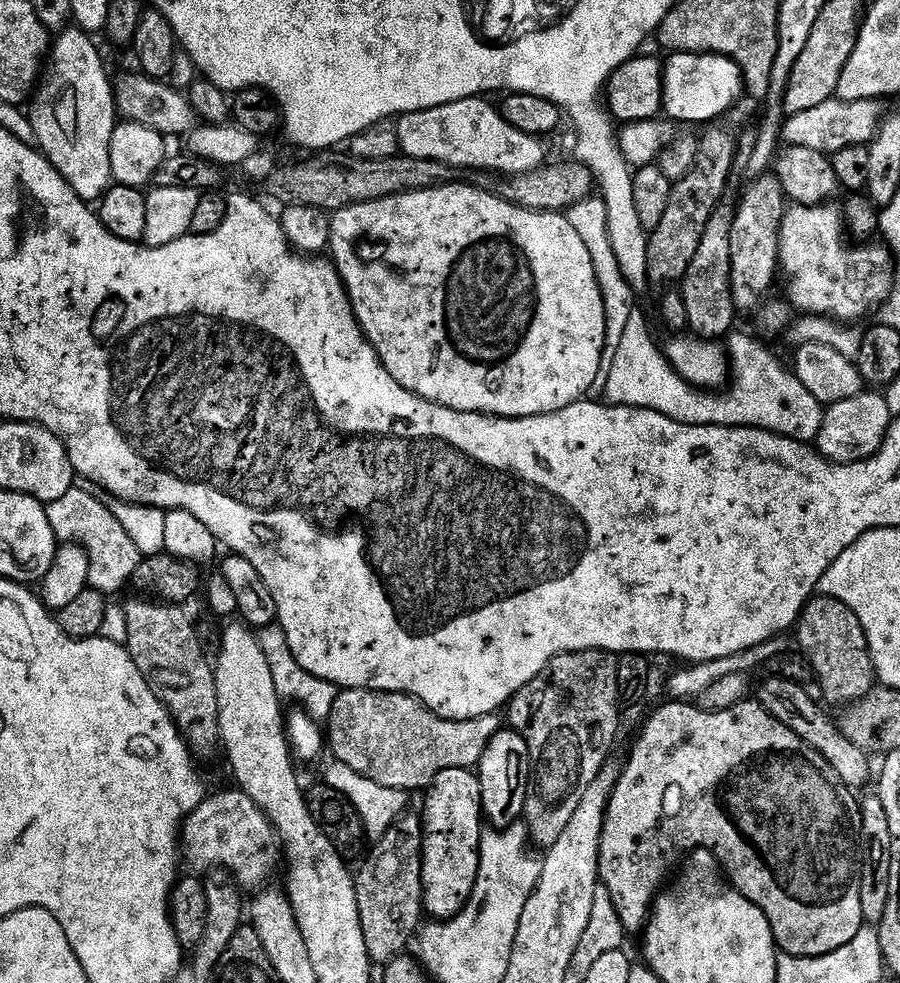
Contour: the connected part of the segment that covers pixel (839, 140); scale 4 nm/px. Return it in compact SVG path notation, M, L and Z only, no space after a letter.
M829 98L822 106L814 106L814 110L793 112L784 120L782 139L785 145L806 146L806 150L818 150L831 154L850 146L869 145L876 133L878 121L881 119L881 105L874 100L846 102Z

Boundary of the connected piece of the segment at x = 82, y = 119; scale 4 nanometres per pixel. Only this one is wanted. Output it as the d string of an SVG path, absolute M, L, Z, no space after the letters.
M69 26L65 32L59 33L51 45L42 79L30 100L30 119L39 151L47 156L48 161L60 171L62 178L66 178L66 182L85 202L99 201L113 183L110 138L118 123L114 84L111 79L108 81L104 60L92 40L95 39L79 26Z

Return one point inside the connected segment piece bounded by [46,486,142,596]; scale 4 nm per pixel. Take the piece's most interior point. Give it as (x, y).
(78, 517)

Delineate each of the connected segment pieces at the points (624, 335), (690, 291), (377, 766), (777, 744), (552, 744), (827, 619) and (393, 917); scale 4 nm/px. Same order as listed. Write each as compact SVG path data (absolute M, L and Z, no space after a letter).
M630 326L621 333L617 353L607 365L603 397L613 407L652 409L684 425L743 426L762 428L777 436L788 436L801 442L815 441L824 420L825 409L816 401L806 386L797 383L796 392L779 392L776 387L790 380L790 372L772 357L764 344L739 330L726 340L726 353L730 361L730 387L723 394L694 388L673 370L664 354L655 348L649 332Z
M735 203L717 204L702 230L702 242L698 242L698 250L678 288L686 302L688 328L702 340L719 341L727 337L734 328L732 325L734 305L730 282L730 230L734 226L735 217Z
M350 688L336 693L336 701L326 721L326 744L329 749L332 747L332 752L336 755L333 757L339 763L362 774L370 782L412 794L415 793L415 788L427 789L442 770L475 769L490 738L495 732L501 731L501 728L501 717L496 714L469 720L447 720L434 714L426 705L405 692L372 692L368 688Z
M667 702L648 721L644 724L644 729L640 732L640 737L632 744L632 753L628 756L628 761L624 764L624 769L619 769L616 786L612 789L612 796L608 799L608 808L604 813L604 825L601 828L600 834L600 868L598 871L598 880L602 885L603 891L608 892L610 899L614 906L618 906L616 912L620 919L621 926L623 926L625 933L636 934L643 933L646 923L648 921L651 908L658 895L658 893L665 887L666 881L669 879L668 871L672 867L679 865L681 861L687 857L689 852L696 851L697 848L704 848L705 851L710 852L712 857L719 862L720 871L724 873L729 884L732 885L736 891L746 897L751 904L760 908L762 914L768 919L772 937L776 939L777 949L785 956L825 956L834 950L838 950L842 946L846 946L858 934L860 928L865 927L864 915L862 914L862 902L860 901L860 881L858 879L858 840L854 835L854 820L848 817L848 808L844 805L844 800L840 797L840 792L836 789L838 787L837 781L830 775L829 769L826 767L824 757L814 749L809 748L803 740L800 740L794 733L791 732L782 722L778 721L766 709L761 708L756 702L745 702L743 704L735 704L732 708L727 708L721 712L703 712L701 708L697 708L695 703L692 702Z
M591 648L585 652L563 652L560 656L554 656L545 664L541 670L526 686L522 686L522 690L518 690L512 695L511 700L506 705L506 713L508 712L508 720L506 716L506 724L513 732L519 732L528 747L527 763L530 765L530 775L526 780L526 791L524 793L524 814L522 817L523 823L528 823L530 829L530 840L533 845L541 844L544 850L551 848L554 842L558 842L558 838L562 834L562 830L566 830L566 826L570 822L570 818L574 814L577 805L577 796L581 791L582 786L586 786L597 772L605 767L604 755L608 752L608 747L612 744L612 739L616 736L616 731L620 728L620 712L616 709L618 705L618 693L616 690L616 660L607 652L597 652Z
M813 595L812 599L804 605L794 625L796 632L796 644L801 656L808 662L811 675L816 676L820 683L820 692L832 704L847 706L854 700L861 700L868 695L874 687L874 673L872 670L872 656L868 652L868 643L864 637L862 626L856 616L842 602L838 602L832 596Z
M405 814L399 820L393 822L386 830L386 834L371 845L370 851L363 857L364 865L360 873L355 873L356 901L358 902L358 914L362 938L366 942L368 958L373 965L386 966L405 951L408 939L417 935L421 927L424 910L424 883L422 882L422 820L419 815Z

